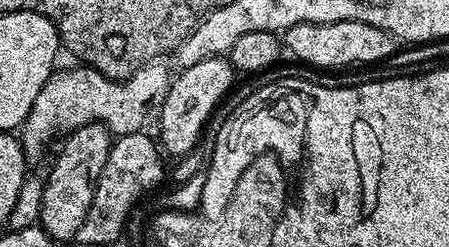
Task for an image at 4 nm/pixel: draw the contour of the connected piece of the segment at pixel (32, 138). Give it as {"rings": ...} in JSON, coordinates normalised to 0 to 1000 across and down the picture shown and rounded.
{"rings":[[[359,247],[323,255],[285,312],[272,316],[278,320],[272,336],[258,336],[258,316],[187,263],[163,263],[171,271],[154,271],[147,287],[120,283],[105,344],[87,360],[87,393],[78,393],[69,457],[42,518],[58,648],[96,640],[109,575],[127,543],[134,551],[196,498],[225,498],[252,555],[323,530],[332,462],[356,453],[376,372],[381,300],[363,259]]]}

